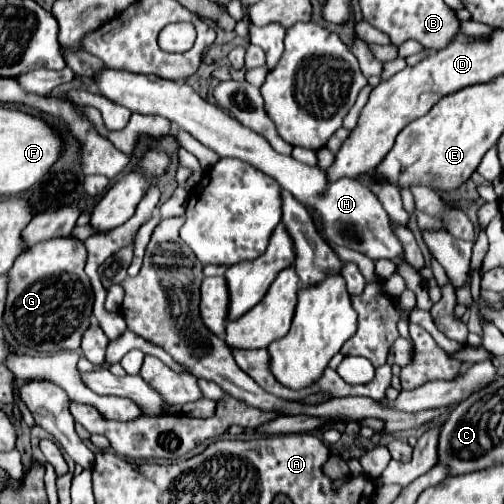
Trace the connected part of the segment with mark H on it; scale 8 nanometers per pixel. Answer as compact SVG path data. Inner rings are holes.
M105 69L103 75L95 79L95 83L99 85L101 95L131 109L133 113L167 117L171 123L189 131L197 141L213 149L219 157L245 159L253 167L277 179L279 185L285 191L289 191L301 205L311 207L319 215L323 225L323 235L329 243L355 249L373 261L397 259L403 255L401 243L397 243L397 237L391 231L387 211L383 209L379 199L369 191L369 187L365 187L365 183L349 177L329 181L327 173L321 171L319 167L309 167L293 157L277 153L263 135L247 129L237 119L227 115L221 107L201 99L191 85L167 81L157 75L137 75L137 73L115 71L115 69Z

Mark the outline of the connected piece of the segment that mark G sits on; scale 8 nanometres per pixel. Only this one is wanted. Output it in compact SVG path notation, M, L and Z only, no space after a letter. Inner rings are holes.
M71 235L37 243L17 257L17 263L9 271L11 281L9 281L9 295L5 307L5 325L21 345L31 347L39 353L79 349L81 335L91 325L91 309L93 309L93 291L91 291L89 277L85 273L85 263L87 263L87 249L83 241Z

